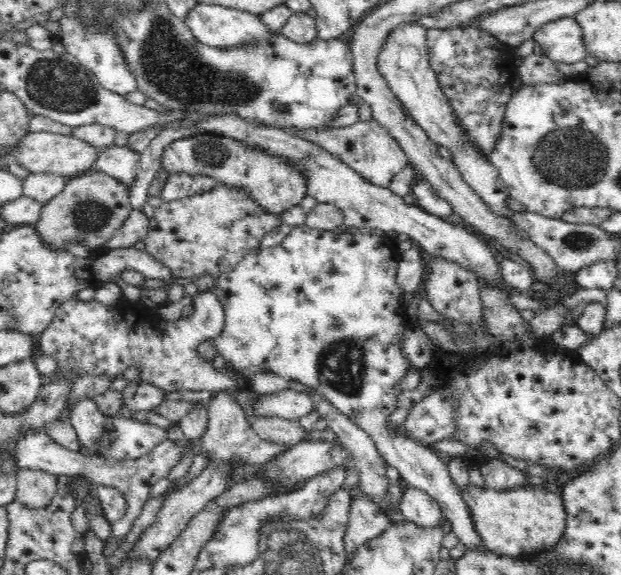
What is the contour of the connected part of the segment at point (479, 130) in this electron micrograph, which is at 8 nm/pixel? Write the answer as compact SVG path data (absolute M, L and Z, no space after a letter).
M469 25L451 29L429 29L426 40L428 61L430 68L437 76L437 83L447 103L451 107L452 116L456 125L463 132L463 140L479 151L485 158L495 151L501 140L502 124L505 120L507 105L513 97L514 89L510 87L516 73L516 53L511 45L500 41L491 35L491 32L482 29L479 25Z

